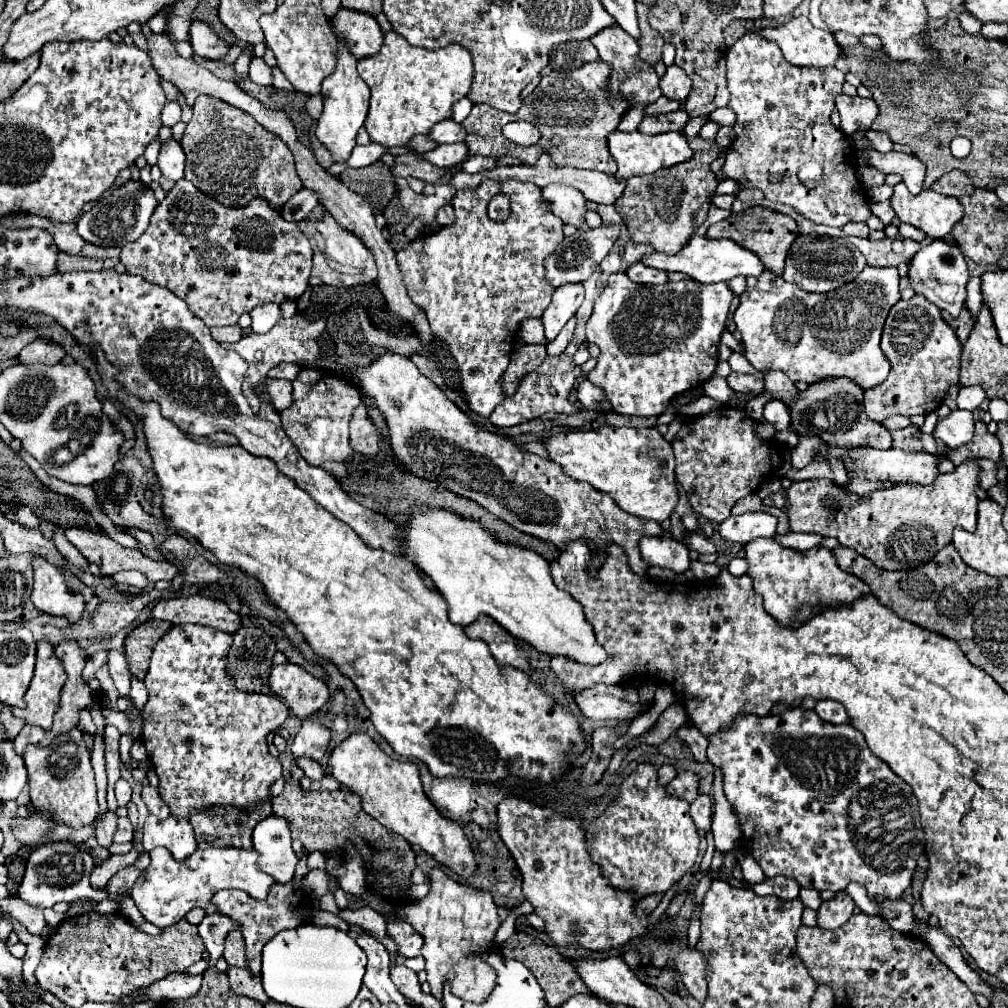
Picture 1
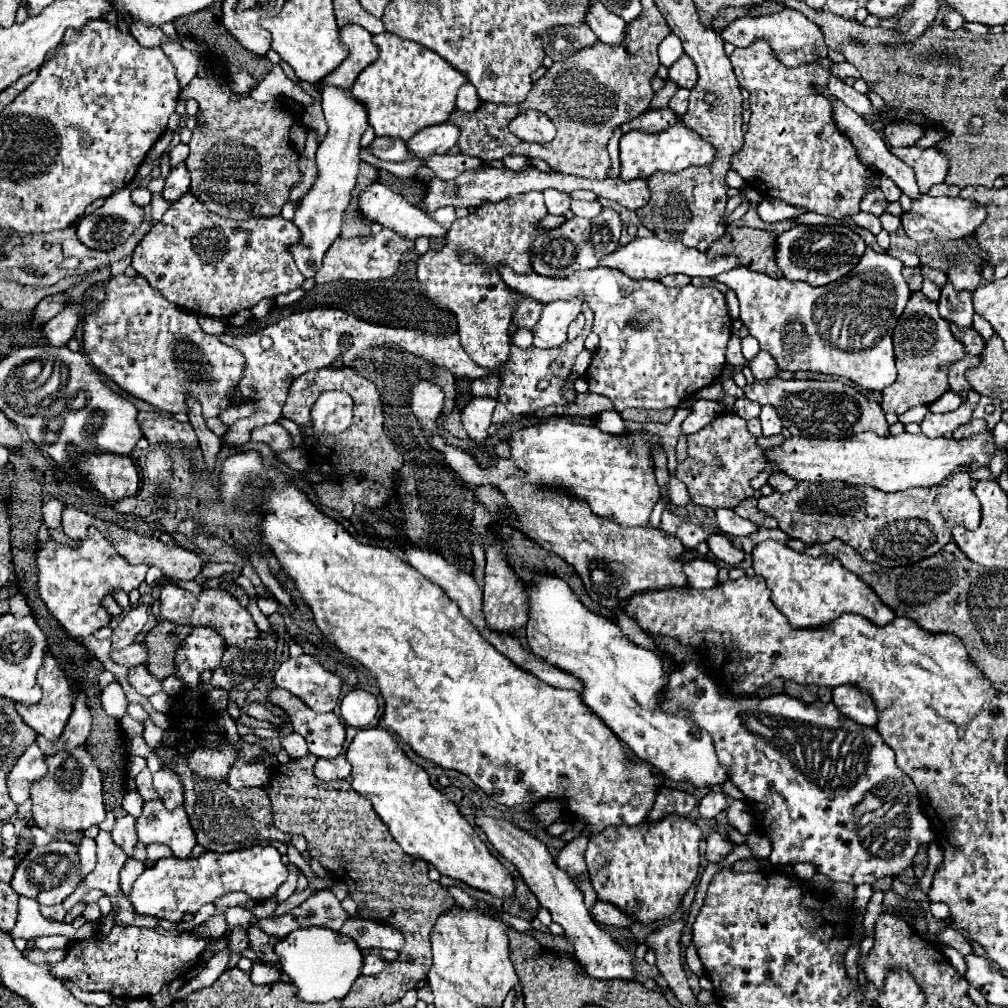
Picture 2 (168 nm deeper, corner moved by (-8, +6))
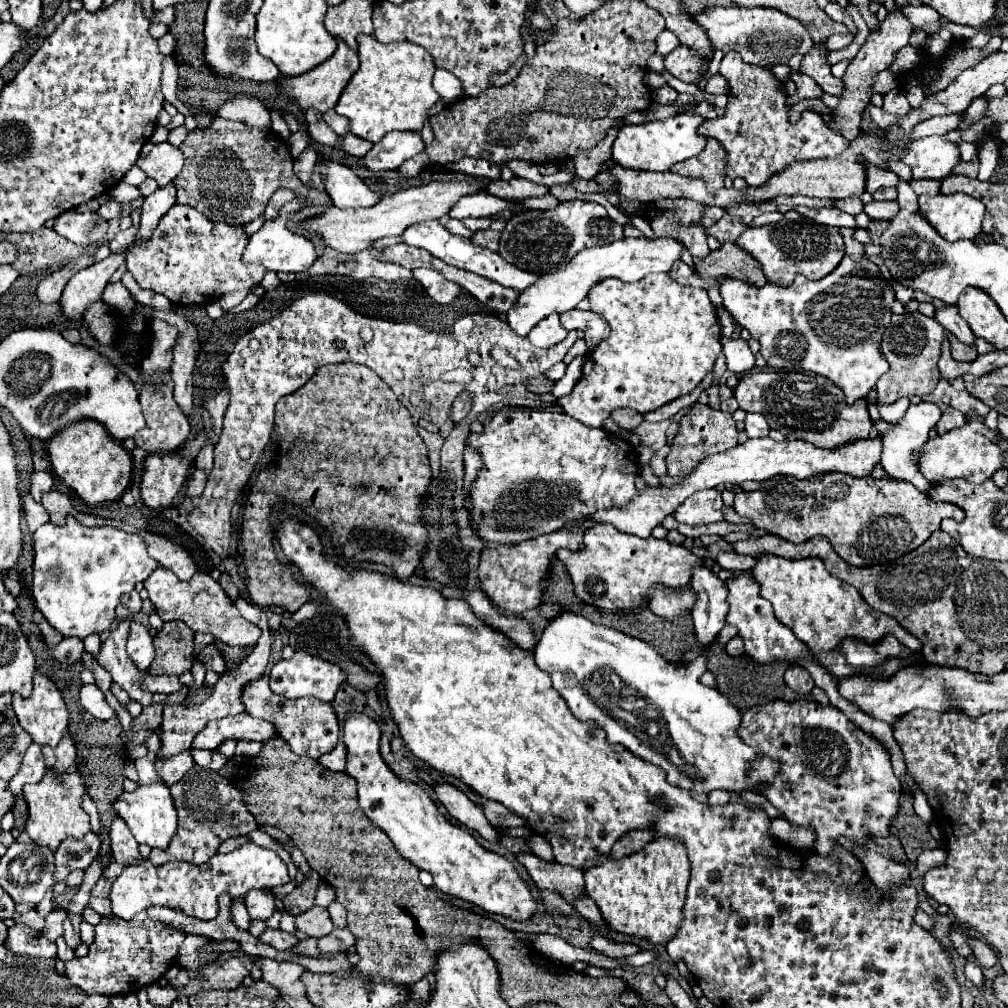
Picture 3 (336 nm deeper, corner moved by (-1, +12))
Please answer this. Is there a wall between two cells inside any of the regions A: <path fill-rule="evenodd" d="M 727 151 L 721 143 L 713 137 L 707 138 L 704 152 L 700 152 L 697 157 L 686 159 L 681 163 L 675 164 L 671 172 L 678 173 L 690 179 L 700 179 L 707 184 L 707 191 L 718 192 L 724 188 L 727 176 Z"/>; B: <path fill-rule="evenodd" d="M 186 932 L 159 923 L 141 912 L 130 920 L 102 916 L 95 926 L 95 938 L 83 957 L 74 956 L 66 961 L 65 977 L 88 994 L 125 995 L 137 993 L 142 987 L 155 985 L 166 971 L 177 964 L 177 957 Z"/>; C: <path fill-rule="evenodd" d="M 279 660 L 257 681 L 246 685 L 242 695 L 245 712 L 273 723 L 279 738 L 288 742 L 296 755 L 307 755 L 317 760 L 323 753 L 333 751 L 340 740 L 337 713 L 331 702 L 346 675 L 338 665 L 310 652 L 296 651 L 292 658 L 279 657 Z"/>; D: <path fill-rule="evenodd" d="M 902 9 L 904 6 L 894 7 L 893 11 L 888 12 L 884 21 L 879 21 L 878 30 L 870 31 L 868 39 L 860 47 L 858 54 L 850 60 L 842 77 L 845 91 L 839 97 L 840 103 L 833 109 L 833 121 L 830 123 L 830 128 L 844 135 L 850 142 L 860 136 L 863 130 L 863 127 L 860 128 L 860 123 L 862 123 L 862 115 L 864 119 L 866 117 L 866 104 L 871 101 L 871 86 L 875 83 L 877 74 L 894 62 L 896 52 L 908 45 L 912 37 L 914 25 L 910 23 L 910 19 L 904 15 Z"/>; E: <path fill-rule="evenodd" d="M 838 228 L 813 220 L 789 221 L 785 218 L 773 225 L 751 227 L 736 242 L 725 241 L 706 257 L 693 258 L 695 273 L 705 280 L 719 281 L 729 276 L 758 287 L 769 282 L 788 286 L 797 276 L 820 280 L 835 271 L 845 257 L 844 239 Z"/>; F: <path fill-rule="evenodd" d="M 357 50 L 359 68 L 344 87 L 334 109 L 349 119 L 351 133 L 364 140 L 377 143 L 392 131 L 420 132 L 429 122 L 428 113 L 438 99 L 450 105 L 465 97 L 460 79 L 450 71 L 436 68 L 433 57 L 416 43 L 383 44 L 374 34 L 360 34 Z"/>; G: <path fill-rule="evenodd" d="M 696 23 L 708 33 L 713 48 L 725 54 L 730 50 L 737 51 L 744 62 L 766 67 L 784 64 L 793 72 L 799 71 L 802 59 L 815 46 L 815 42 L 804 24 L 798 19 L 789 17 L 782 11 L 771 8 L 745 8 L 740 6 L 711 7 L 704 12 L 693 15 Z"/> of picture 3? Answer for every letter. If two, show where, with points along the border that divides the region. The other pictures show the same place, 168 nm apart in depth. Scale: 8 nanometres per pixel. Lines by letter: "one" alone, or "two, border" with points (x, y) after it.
A: one
B: one
C: two, border (268, 672), (268, 686), (278, 694), (294, 699), (316, 696), (330, 702)
D: one
E: two, border (734, 242), (759, 263), (764, 276), (769, 281)
F: two, border (437, 68), (433, 72), (431, 84), (441, 97)
G: one

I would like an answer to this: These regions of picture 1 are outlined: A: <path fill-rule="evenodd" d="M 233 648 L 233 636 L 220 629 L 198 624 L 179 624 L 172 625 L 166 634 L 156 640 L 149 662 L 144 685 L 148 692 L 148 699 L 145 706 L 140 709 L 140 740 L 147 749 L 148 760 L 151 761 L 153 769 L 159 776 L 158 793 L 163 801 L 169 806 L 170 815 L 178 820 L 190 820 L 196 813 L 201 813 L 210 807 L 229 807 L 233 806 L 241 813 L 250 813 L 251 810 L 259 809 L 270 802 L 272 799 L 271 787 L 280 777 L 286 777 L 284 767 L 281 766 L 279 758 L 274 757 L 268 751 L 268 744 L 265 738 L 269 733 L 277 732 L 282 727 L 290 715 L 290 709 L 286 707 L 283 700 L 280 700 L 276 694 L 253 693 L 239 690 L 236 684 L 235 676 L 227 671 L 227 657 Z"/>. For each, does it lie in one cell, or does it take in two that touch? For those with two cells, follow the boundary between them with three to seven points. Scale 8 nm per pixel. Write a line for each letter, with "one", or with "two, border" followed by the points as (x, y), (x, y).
A: one

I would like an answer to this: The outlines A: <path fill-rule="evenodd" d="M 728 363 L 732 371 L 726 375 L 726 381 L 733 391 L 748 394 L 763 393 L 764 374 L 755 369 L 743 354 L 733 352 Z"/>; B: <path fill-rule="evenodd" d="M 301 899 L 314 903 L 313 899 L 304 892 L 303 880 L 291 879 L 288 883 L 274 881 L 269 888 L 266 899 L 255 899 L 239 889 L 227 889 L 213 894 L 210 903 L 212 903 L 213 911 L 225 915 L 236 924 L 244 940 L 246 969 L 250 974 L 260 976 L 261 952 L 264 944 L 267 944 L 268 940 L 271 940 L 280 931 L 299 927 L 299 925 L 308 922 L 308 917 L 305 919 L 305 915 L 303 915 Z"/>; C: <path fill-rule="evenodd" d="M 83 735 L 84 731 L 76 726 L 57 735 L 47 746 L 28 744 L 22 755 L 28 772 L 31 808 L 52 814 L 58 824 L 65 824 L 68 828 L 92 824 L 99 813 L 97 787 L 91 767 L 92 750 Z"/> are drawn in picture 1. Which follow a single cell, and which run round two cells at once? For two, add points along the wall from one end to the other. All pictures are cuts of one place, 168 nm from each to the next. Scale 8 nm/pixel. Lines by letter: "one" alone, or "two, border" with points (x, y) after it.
A: two, border (732, 371), (750, 373), (763, 380)
B: one
C: one

